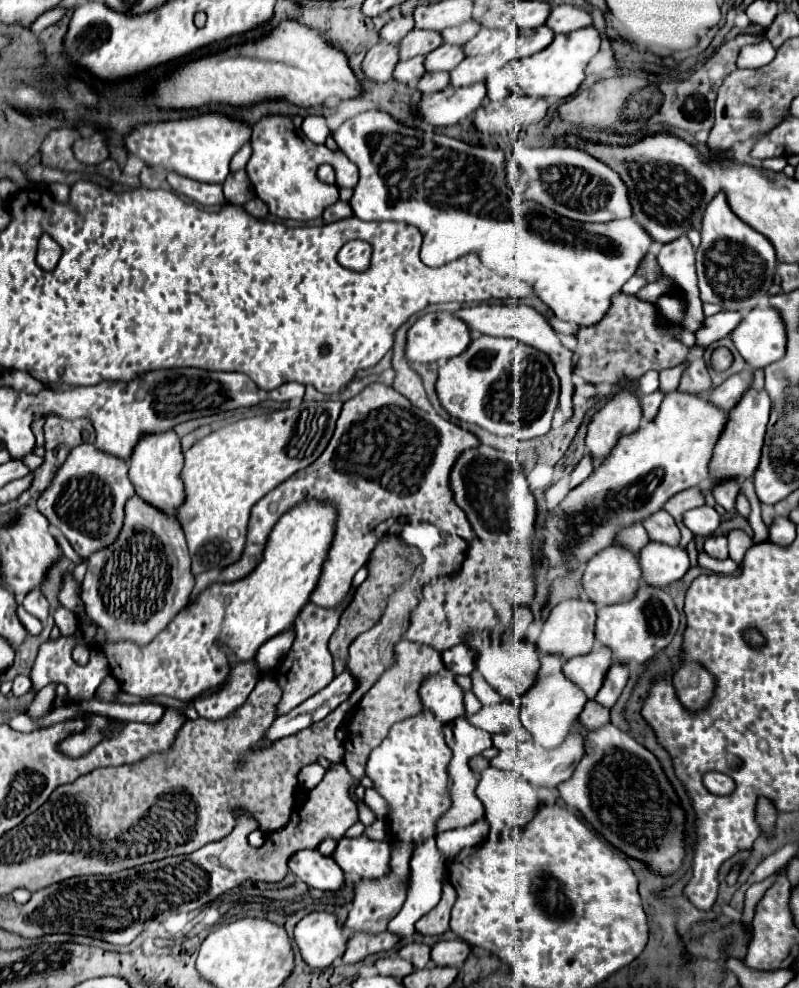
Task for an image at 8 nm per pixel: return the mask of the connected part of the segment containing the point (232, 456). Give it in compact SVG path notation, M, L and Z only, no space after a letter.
M306 401L298 409L288 407L270 415L240 419L212 431L184 453L184 503L176 515L188 541L194 575L238 561L252 505L290 475L314 463L318 445L322 455L326 449L324 439L326 443L332 439L340 409L340 401Z

